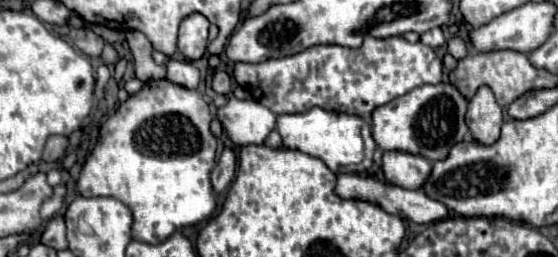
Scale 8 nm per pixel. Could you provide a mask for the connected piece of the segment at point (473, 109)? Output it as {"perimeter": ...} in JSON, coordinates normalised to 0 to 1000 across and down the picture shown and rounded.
{"perimeter":[[[857,342],[853,374],[839,397],[835,482],[853,553],[878,568],[896,537],[900,498],[900,420],[889,405],[878,342]]]}

